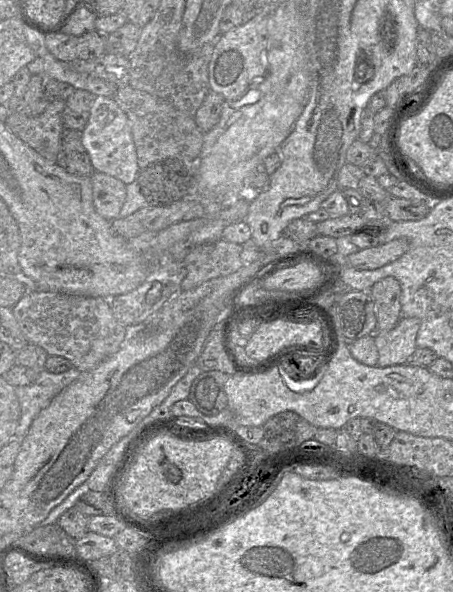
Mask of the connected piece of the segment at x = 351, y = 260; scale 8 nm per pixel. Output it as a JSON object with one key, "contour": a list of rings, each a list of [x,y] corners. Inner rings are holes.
{"contour":[[[397,238],[390,242],[361,249],[348,256],[348,263],[359,270],[374,270],[401,257],[409,248],[407,238]]]}

